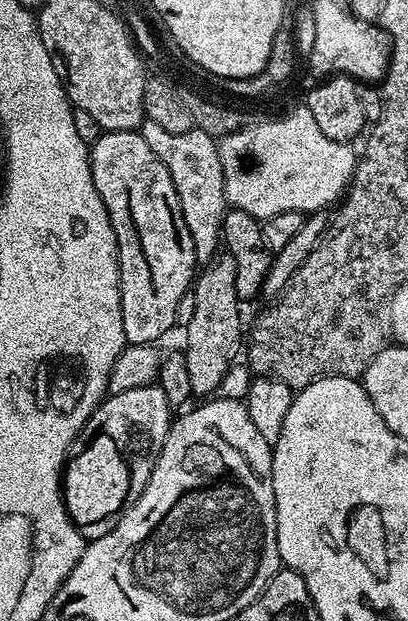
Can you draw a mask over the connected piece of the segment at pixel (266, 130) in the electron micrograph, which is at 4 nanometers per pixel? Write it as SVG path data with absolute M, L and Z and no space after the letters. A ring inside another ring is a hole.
M302 109L285 123L279 119L226 134L219 146L226 204L251 213L258 221L275 213L321 213L324 207L332 208L344 196L359 158L349 143L331 141L317 130L313 118Z

